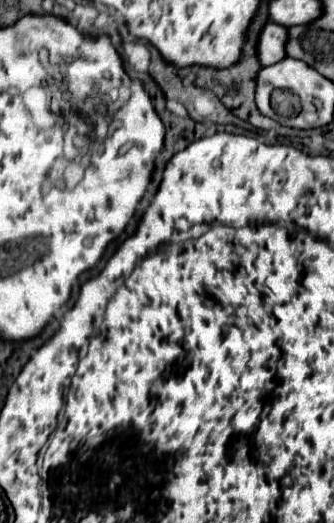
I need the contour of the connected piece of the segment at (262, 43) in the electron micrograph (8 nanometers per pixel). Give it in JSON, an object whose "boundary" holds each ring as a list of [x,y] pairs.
{"boundary":[[[271,21],[265,23],[257,41],[257,57],[263,67],[273,65],[275,61],[281,61],[285,57],[283,41],[287,41],[287,29]]]}

